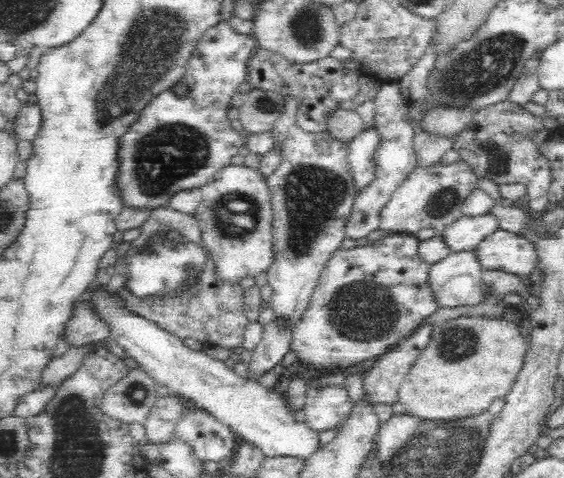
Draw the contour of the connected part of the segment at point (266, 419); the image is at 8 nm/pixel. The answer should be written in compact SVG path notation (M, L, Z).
M104 284L90 285L87 289L87 305L89 305L91 313L107 327L108 340L114 341L118 347L122 347L127 357L134 359L136 367L142 368L158 386L164 385L164 387L168 387L171 394L180 394L186 400L191 399L194 405L212 414L214 420L230 426L240 441L254 445L264 456L290 455L308 458L318 449L318 440L316 440L318 434L308 429L303 422L296 421L287 402L283 401L274 390L266 389L259 383L250 383L227 368L223 361L211 358L200 350L188 348L184 344L184 340L177 335L164 331L164 328L161 328L156 322L130 310L126 306L126 299L122 298L120 294L108 291L108 287L104 287Z

